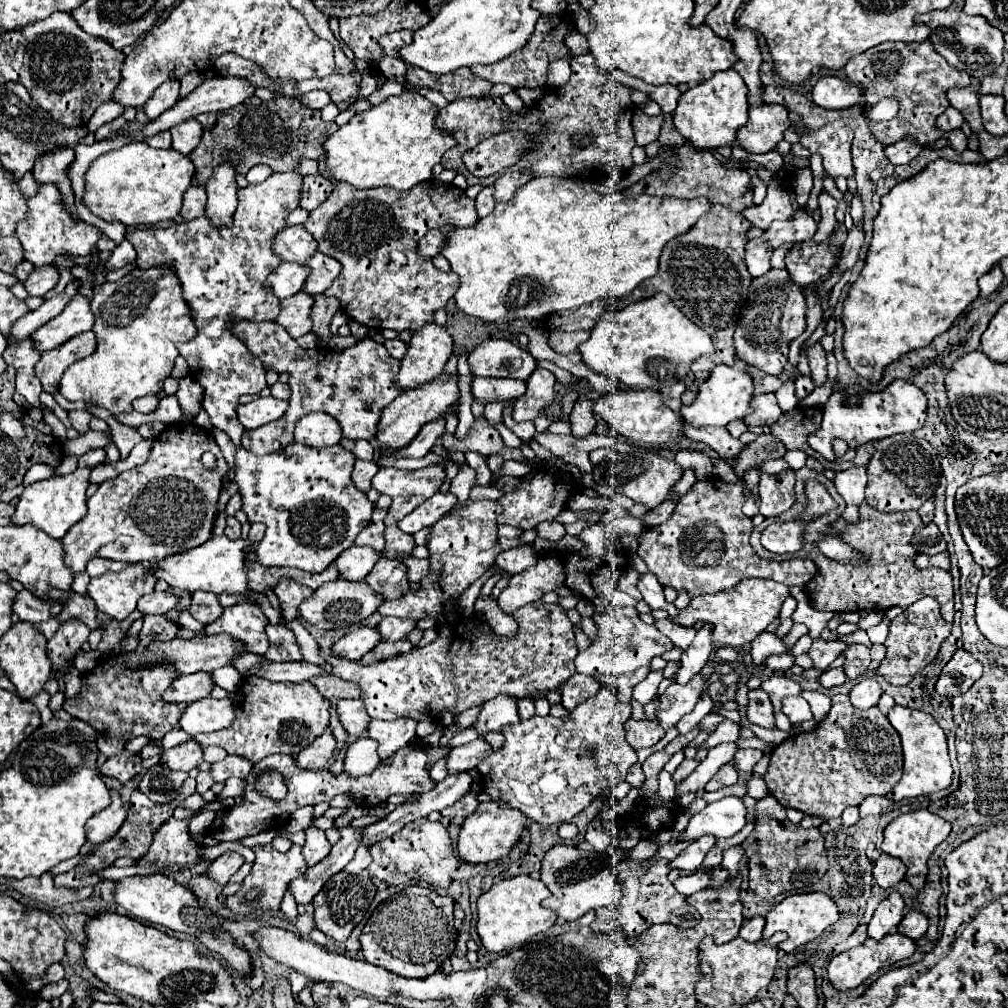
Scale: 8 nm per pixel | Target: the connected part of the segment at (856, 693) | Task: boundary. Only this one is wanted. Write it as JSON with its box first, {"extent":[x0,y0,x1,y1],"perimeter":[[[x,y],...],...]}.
{"extent":[849,679,883,709],"perimeter":[[[863,679],[861,683],[857,683],[853,687],[853,691],[849,693],[849,699],[855,707],[859,709],[869,709],[879,703],[879,697],[883,695],[881,685],[877,683],[877,679]]]}

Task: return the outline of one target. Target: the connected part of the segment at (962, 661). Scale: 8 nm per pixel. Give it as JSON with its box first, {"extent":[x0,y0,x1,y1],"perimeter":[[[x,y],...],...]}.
{"extent":[935,649,983,697],"perimeter":[[[957,649],[951,661],[943,667],[943,673],[939,675],[935,689],[943,697],[963,695],[981,677],[981,673],[983,665],[969,651]]]}

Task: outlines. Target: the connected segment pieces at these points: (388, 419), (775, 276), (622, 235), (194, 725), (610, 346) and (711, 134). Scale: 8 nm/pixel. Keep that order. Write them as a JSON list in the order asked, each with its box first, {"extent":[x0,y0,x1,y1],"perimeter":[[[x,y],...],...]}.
[{"extent":[377,373,461,449],"perimeter":[[[443,373],[439,377],[435,377],[433,381],[421,385],[421,389],[407,389],[403,391],[391,405],[387,405],[387,409],[383,409],[381,415],[381,423],[379,423],[379,431],[377,431],[377,449],[401,449],[403,445],[409,445],[409,441],[413,441],[413,437],[419,433],[419,429],[429,423],[435,421],[437,417],[443,417],[447,407],[451,407],[455,401],[459,401],[461,393],[459,393],[459,373]]]},{"extent":[735,269,805,375],"perimeter":[[[771,269],[763,277],[753,279],[749,287],[749,297],[741,309],[741,319],[735,329],[735,351],[747,363],[769,375],[783,373],[787,365],[787,353],[793,339],[805,331],[805,295],[799,285],[795,285],[787,269]]]},{"extent":[441,177,707,323],"perimeter":[[[535,177],[509,203],[497,203],[489,217],[479,219],[473,227],[455,229],[441,253],[449,259],[451,271],[459,275],[455,301],[463,313],[497,323],[519,317],[535,321],[595,299],[629,295],[641,281],[655,277],[663,247],[687,233],[707,211],[707,197],[693,201],[645,193],[629,197],[601,181]]]},{"extent":[179,697,233,737],"perimeter":[[[205,697],[201,701],[193,701],[187,705],[185,713],[179,719],[183,731],[191,737],[197,733],[221,731],[233,723],[233,699],[213,699]]]},{"extent":[579,293,713,389],"perimeter":[[[657,293],[655,297],[647,297],[643,301],[631,303],[621,311],[605,313],[599,323],[593,327],[591,337],[579,345],[583,361],[597,373],[607,375],[619,383],[625,383],[629,389],[663,389],[687,377],[691,371],[691,363],[705,353],[713,353],[713,341],[699,329],[693,321],[689,321],[675,305],[665,297],[665,293]]]},{"extent":[673,69,747,157],"perimeter":[[[735,69],[717,71],[711,79],[693,85],[679,97],[677,109],[673,113],[673,123],[677,131],[689,139],[697,149],[713,149],[721,145],[733,147],[733,157],[747,157],[747,153],[737,145],[737,131],[747,123],[747,85]]]}]

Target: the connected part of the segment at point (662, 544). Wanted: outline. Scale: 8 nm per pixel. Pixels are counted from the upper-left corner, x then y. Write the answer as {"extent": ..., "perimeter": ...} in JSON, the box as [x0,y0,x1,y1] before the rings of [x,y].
{"extent":[637,479,817,597],"perimeter":[[[709,479],[709,481],[697,481],[691,491],[679,499],[675,511],[671,513],[669,521],[657,527],[645,529],[645,533],[639,535],[639,549],[637,555],[647,563],[649,571],[653,571],[663,587],[671,587],[677,593],[687,591],[687,595],[699,597],[699,595],[709,595],[717,591],[731,589],[745,577],[763,577],[763,579],[773,579],[783,585],[807,585],[807,581],[813,579],[817,573],[817,567],[811,559],[789,559],[789,561],[765,561],[749,545],[749,535],[753,531],[753,523],[747,515],[743,515],[743,493],[741,485],[731,485],[721,479]]]}

